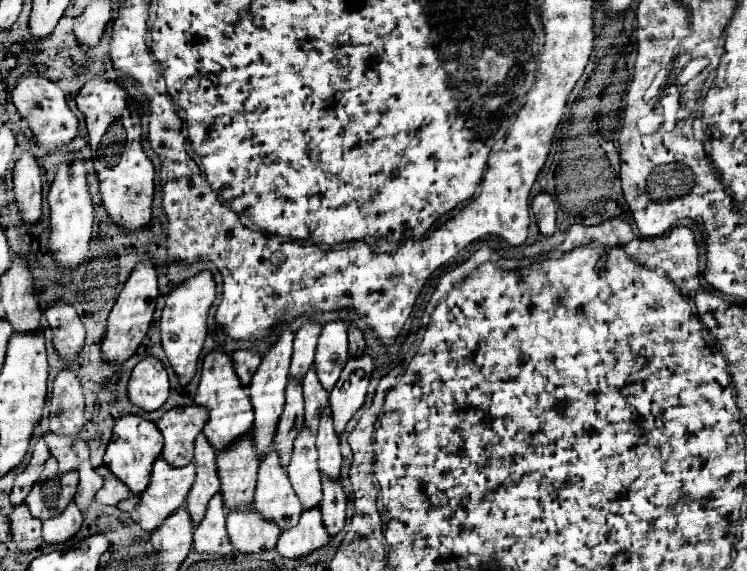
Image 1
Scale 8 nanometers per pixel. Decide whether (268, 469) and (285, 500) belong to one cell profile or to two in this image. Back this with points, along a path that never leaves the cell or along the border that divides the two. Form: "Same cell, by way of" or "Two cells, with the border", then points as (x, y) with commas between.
Same cell, by way of (268, 480)

